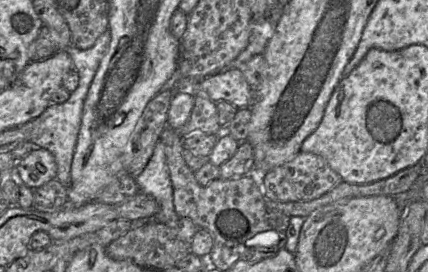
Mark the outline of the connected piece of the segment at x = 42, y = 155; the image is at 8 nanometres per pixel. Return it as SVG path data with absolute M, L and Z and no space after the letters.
M39 148L18 161L18 172L22 184L36 189L56 179L57 163L50 151Z

